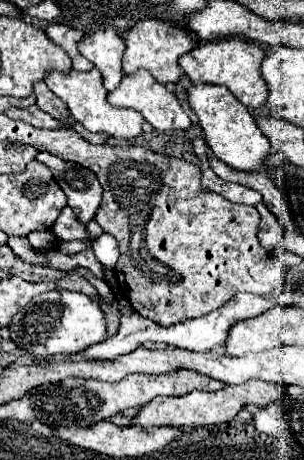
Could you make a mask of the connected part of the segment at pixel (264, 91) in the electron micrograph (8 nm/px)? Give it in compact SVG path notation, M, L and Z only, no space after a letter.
M222 39L214 43L206 43L196 47L192 53L180 57L180 67L190 77L192 83L202 85L224 85L228 87L246 107L260 109L268 103L268 85L262 79L260 67L266 59L264 49L258 43L250 43L244 39Z

